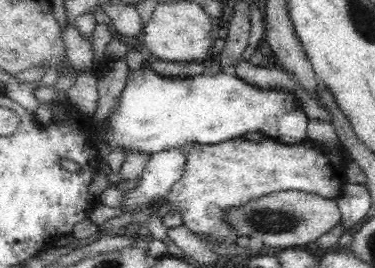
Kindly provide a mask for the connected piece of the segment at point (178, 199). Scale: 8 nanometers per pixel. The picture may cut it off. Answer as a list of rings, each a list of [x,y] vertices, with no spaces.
[[[231,139],[214,145],[193,145],[187,150],[181,178],[172,186],[165,200],[183,217],[183,225],[192,233],[210,236],[212,240],[234,244],[235,231],[227,229],[222,213],[272,192],[301,191],[325,199],[335,199],[344,185],[347,161],[344,148],[332,143],[307,140],[296,145],[275,140],[255,143]]]

